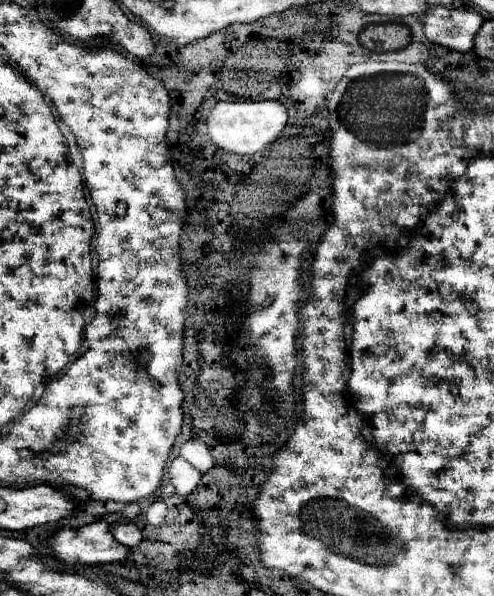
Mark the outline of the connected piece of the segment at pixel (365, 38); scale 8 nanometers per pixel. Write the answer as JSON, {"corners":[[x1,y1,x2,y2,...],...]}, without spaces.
{"corners":[[370,24,360,32,360,44,372,52,402,50,410,44,410,28,404,24]]}

